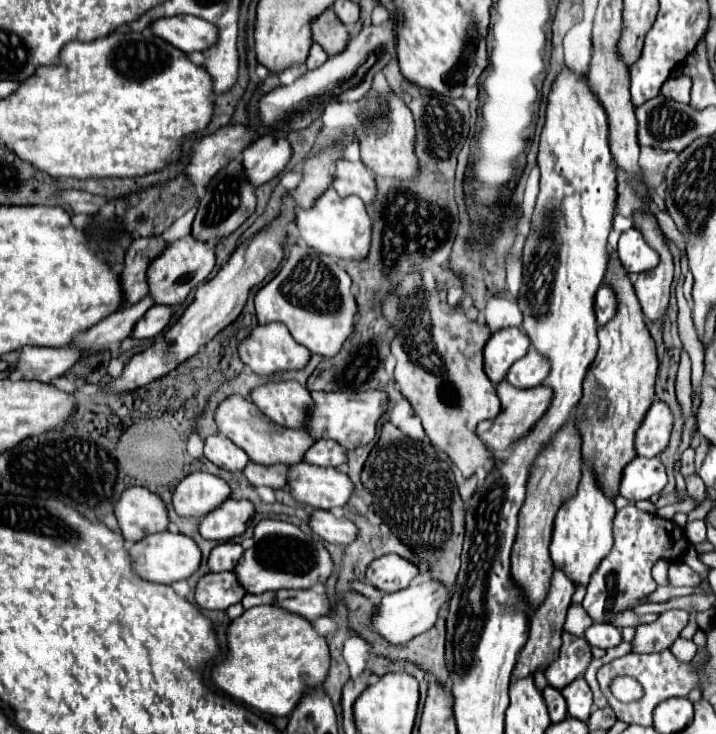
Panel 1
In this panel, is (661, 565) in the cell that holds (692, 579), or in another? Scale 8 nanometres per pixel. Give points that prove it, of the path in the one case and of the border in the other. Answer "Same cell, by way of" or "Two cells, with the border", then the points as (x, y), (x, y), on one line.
Two cells, with the border (668, 584), (667, 577), (671, 561)

